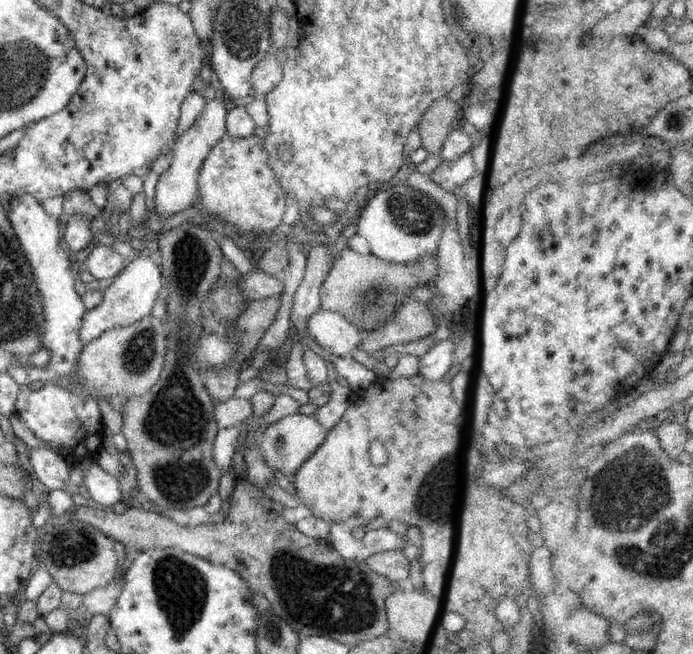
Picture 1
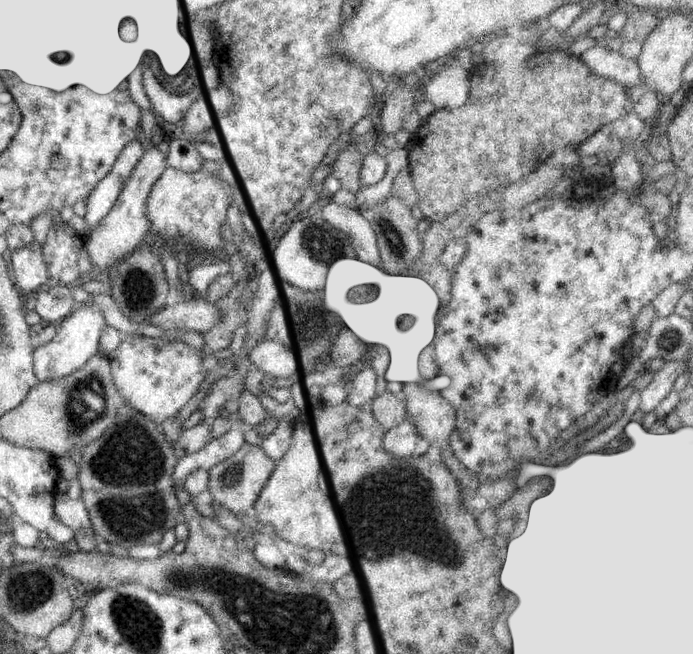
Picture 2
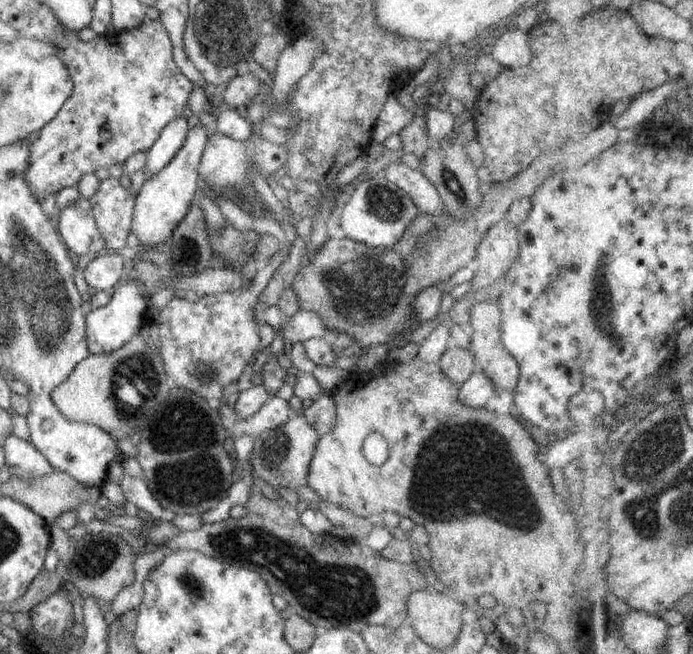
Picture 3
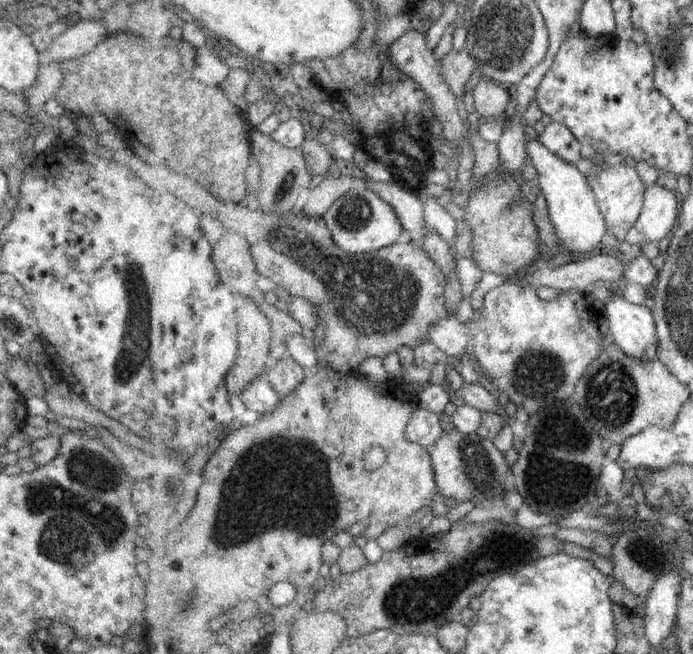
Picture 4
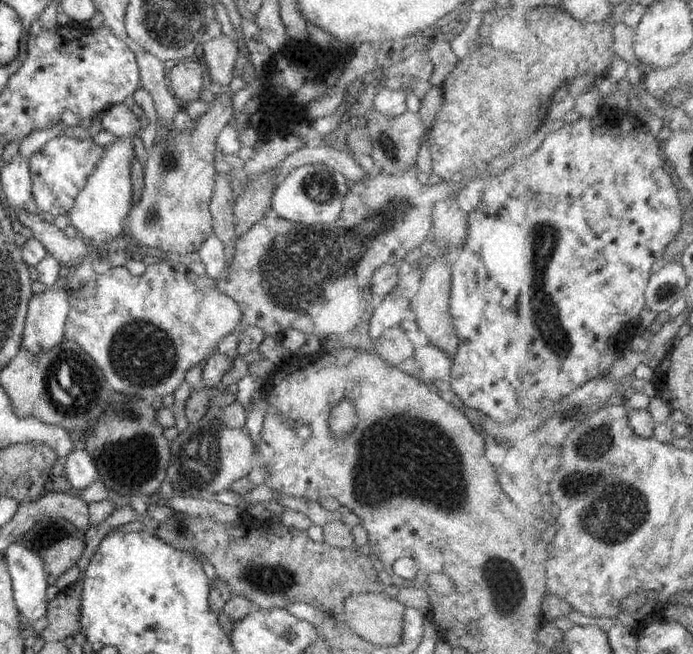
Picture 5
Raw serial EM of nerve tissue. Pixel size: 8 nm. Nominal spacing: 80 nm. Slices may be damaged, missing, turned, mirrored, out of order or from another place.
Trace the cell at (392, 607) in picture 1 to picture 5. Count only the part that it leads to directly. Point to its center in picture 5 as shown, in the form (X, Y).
(376, 619)

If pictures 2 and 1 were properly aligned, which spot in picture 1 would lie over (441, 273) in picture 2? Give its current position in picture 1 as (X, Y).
(496, 244)

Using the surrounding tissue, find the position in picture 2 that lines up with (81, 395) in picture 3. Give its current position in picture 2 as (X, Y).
(30, 424)

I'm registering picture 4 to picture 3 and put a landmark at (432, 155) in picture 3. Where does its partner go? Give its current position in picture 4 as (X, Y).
(300, 170)

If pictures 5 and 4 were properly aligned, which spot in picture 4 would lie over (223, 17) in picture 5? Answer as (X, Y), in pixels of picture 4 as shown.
(451, 39)

